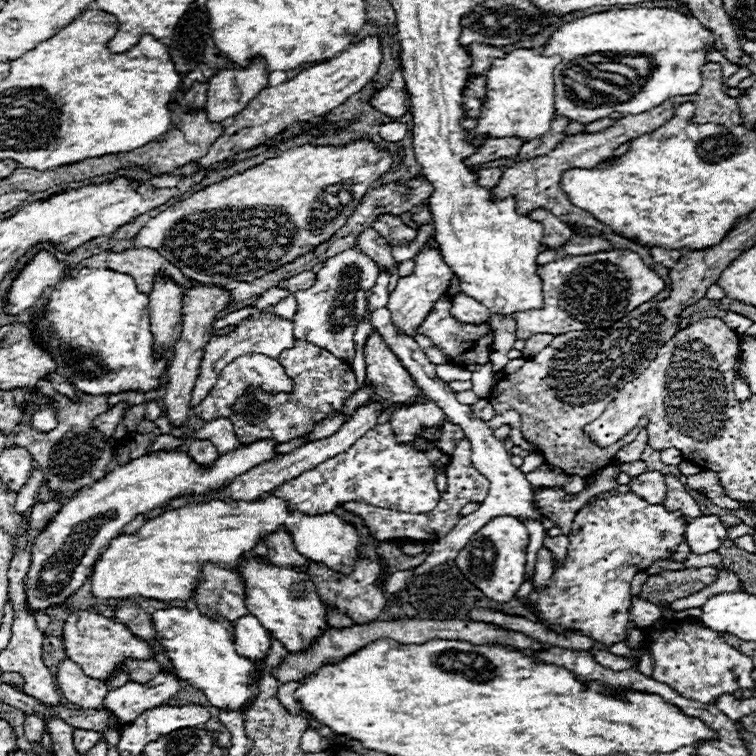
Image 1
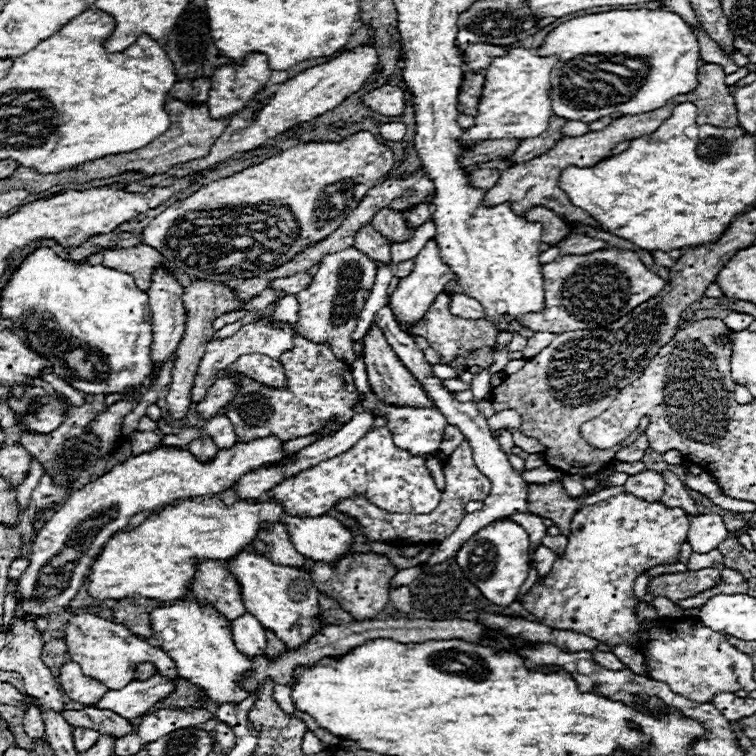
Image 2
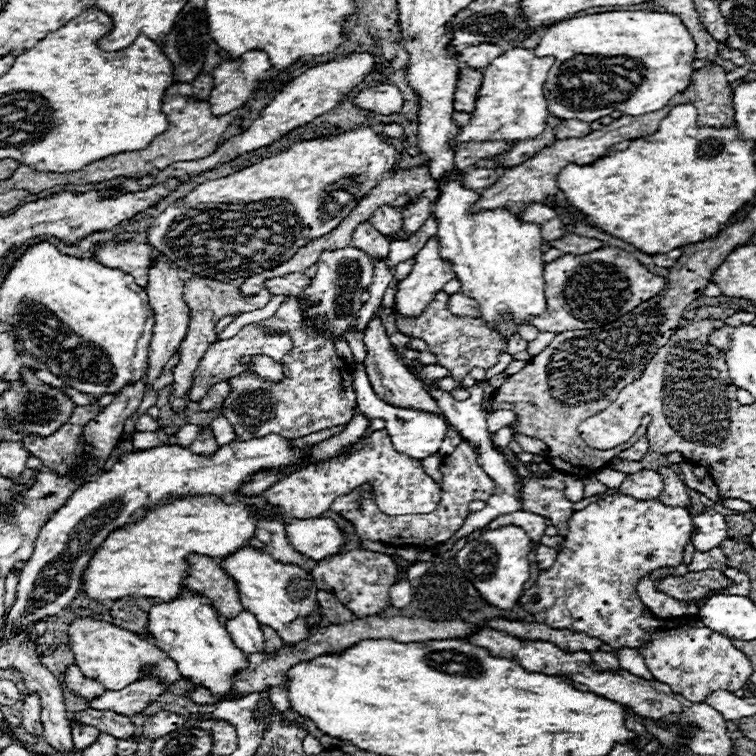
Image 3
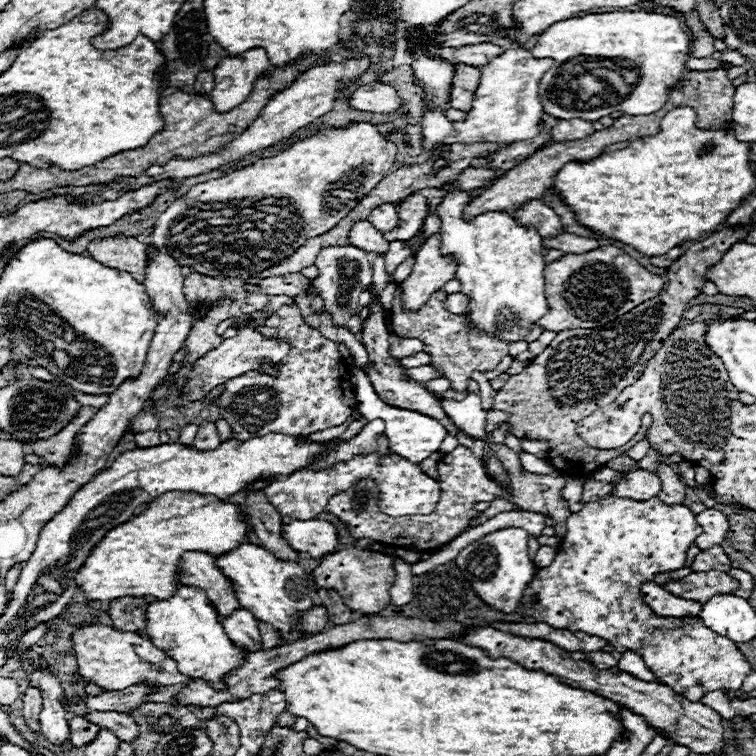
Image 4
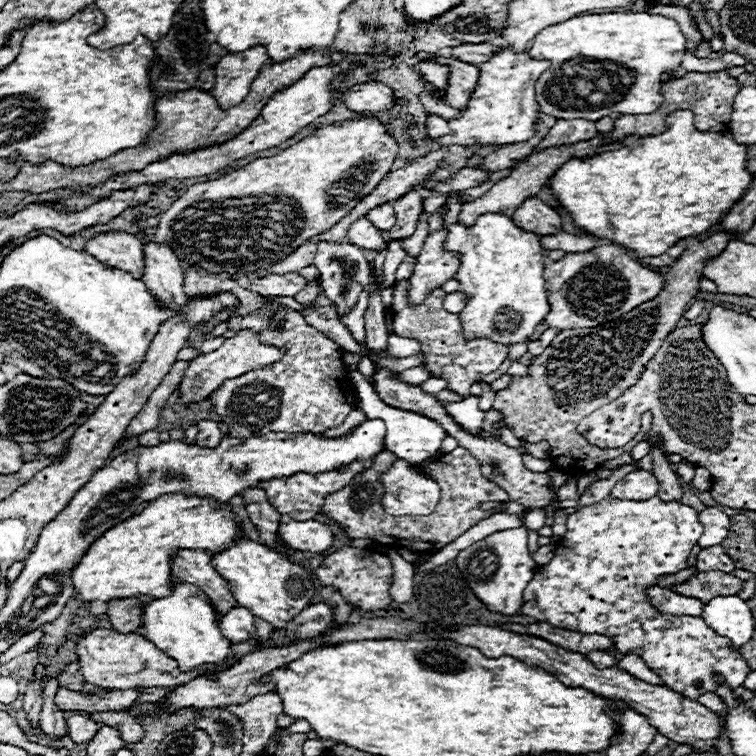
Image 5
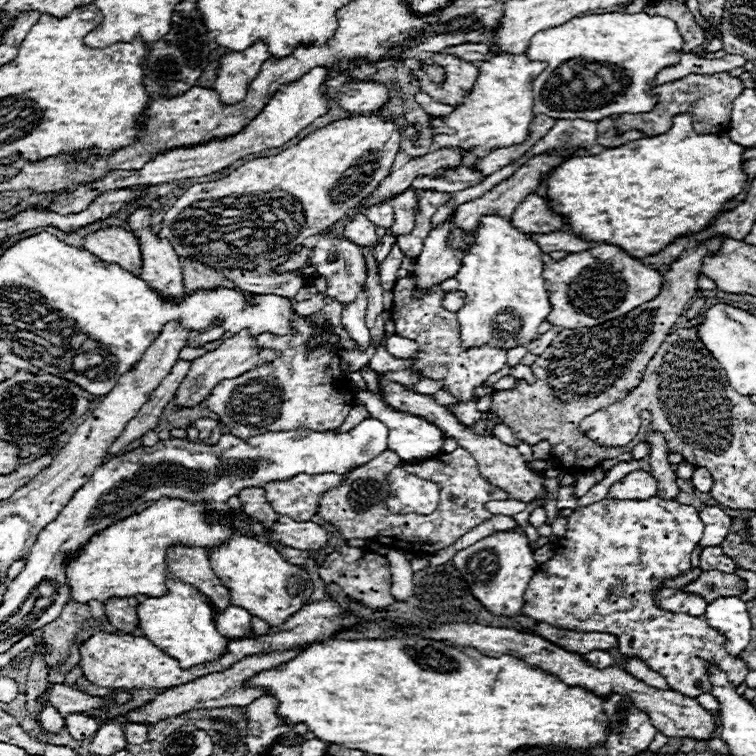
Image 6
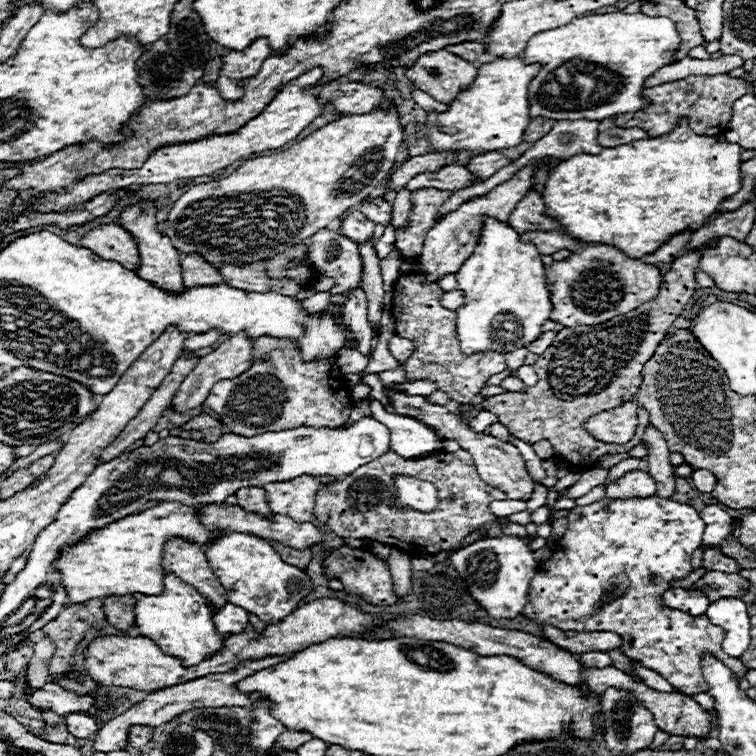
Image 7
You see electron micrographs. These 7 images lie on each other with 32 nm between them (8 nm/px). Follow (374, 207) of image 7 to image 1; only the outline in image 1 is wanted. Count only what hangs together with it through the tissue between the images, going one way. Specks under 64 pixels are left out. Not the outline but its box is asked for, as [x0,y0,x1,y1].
[374,216,416,246]

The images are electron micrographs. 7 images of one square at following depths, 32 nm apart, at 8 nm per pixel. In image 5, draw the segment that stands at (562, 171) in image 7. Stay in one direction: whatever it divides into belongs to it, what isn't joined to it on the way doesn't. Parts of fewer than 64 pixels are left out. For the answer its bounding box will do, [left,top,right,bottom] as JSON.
[550,110,754,256]

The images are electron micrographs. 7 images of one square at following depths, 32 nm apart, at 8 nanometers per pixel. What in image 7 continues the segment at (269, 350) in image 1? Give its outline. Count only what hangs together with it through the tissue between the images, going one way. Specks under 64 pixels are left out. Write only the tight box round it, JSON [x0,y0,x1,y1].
[172,332,254,412]

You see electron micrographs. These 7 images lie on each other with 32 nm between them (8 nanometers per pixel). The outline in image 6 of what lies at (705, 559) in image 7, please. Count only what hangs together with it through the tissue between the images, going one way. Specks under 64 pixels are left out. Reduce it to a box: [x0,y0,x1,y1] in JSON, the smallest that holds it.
[698,546,736,572]

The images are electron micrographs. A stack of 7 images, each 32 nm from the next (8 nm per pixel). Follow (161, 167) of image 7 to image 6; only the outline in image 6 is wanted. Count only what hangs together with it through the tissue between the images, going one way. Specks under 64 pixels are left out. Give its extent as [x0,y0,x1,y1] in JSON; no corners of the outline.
[48,66,330,212]

